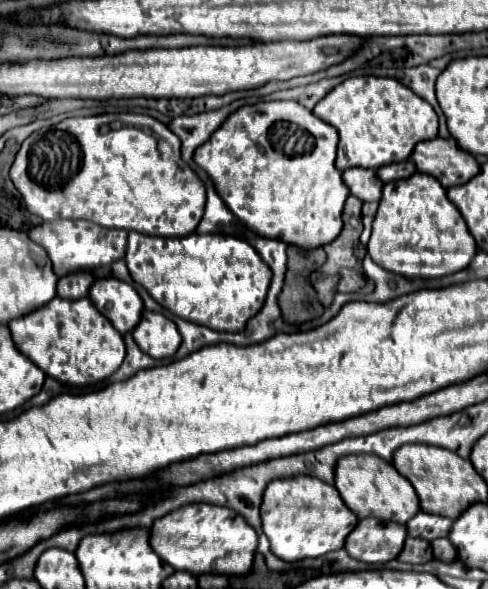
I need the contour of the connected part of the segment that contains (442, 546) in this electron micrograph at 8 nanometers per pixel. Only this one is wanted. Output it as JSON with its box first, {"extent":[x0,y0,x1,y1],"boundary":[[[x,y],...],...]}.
{"extent":[432,538,456,562],"boundary":[[[442,538],[442,540],[432,540],[432,550],[434,550],[434,556],[448,562],[448,560],[454,560],[456,558],[456,548],[450,544],[448,538]]]}

